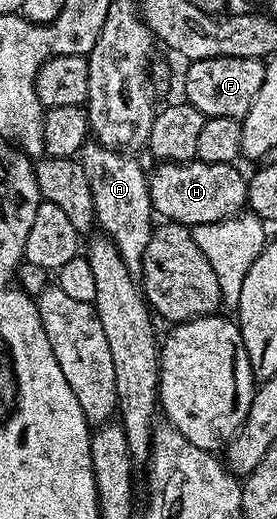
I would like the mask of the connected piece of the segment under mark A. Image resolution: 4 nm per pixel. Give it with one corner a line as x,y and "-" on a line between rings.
89,141
81,152
81,162
85,177
89,177
89,189
93,189
93,209
98,230
117,245
121,261
129,273
139,277
143,273
145,245
153,230
153,208
149,197
148,172
138,163
138,158
130,154
102,147
100,143

